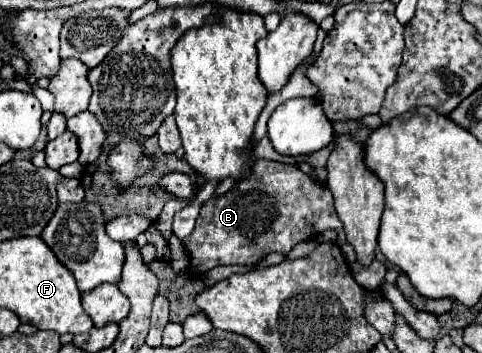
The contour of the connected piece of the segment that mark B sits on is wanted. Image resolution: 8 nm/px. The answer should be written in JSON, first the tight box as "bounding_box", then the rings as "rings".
{"bounding_box":[183,158,345,274],"rings":[[[259,158],[253,164],[253,176],[259,178],[241,180],[223,196],[215,196],[201,206],[195,230],[183,240],[189,256],[189,272],[207,274],[211,268],[225,264],[251,266],[271,252],[289,254],[297,242],[315,238],[329,228],[337,230],[339,244],[345,244],[343,224],[337,218],[333,196],[327,186],[315,182],[297,166],[265,158]]]}

